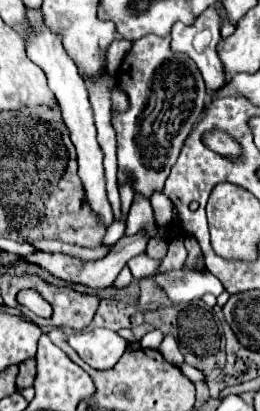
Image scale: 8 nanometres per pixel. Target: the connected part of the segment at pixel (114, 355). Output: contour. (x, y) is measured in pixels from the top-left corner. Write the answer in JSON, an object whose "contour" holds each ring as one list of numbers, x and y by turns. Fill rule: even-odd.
{"contour":[[96,328,90,332,78,332,68,336,68,344,80,354,80,358,96,370,112,368,124,354,128,342,114,330]]}

